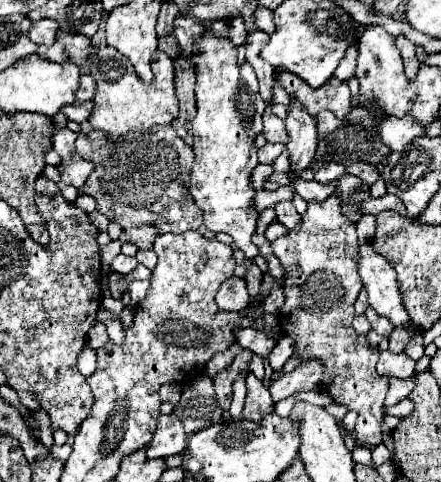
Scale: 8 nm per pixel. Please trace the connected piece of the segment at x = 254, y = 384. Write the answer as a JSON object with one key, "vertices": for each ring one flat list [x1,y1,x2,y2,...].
{"vertices":[[254,373,246,377,246,387,248,387,248,395,244,405,244,419,256,423,262,419,262,415,274,411,274,401,270,397,268,387]]}

